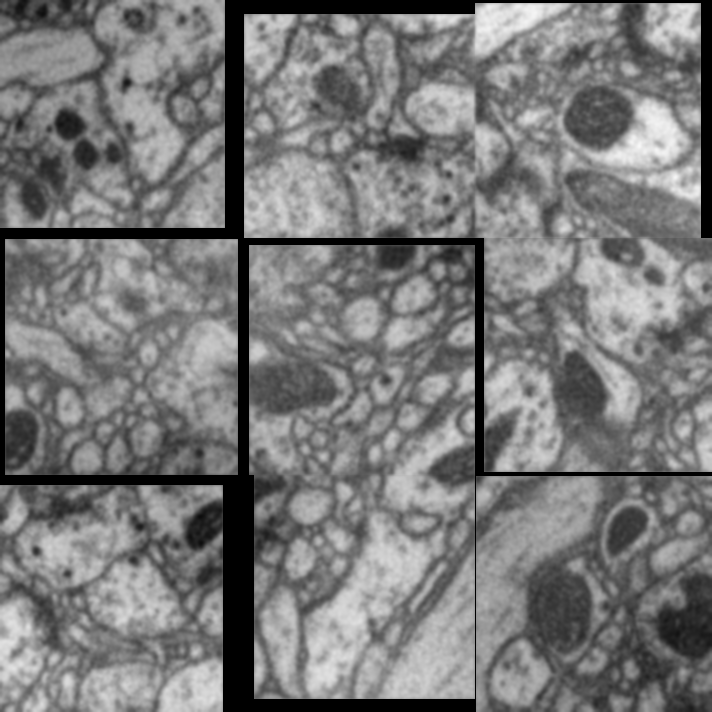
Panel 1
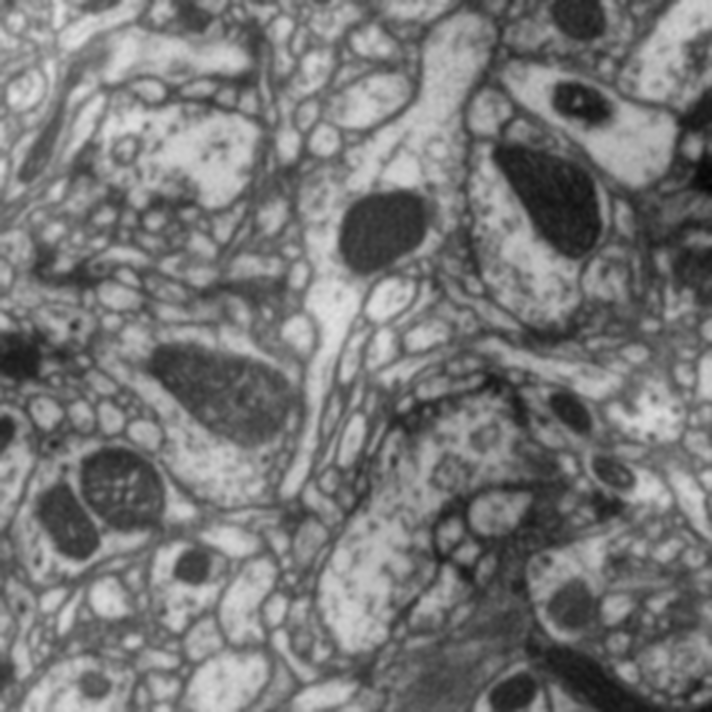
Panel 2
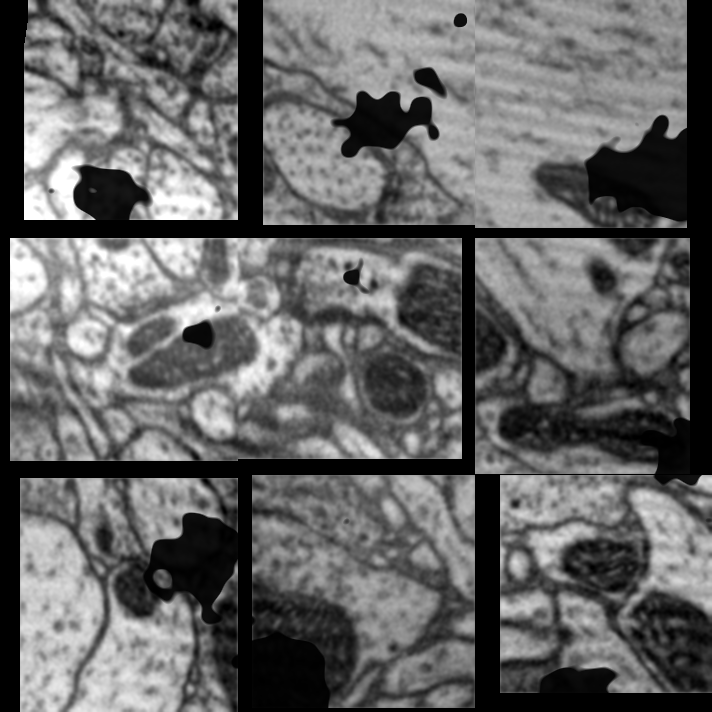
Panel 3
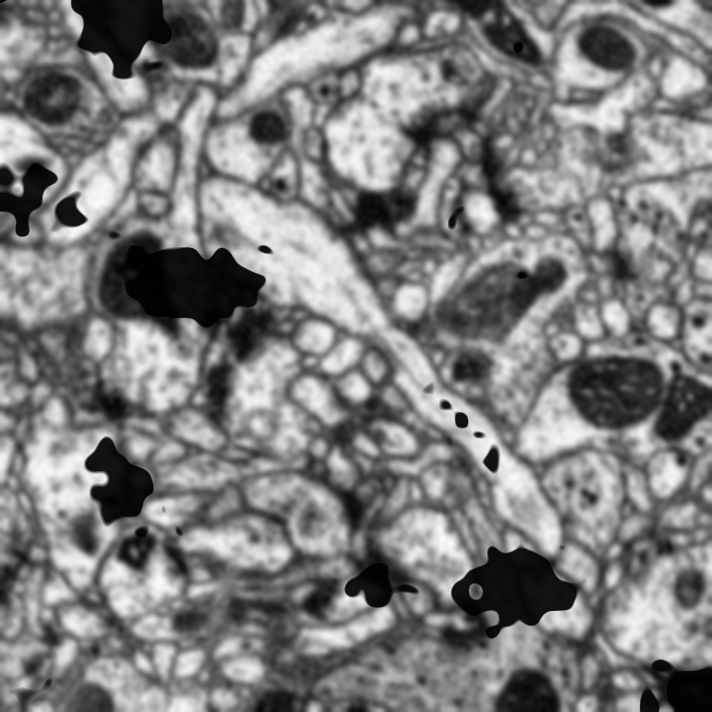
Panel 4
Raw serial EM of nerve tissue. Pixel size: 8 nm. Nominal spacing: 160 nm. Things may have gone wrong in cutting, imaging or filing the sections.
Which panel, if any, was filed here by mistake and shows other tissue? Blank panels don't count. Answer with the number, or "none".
3

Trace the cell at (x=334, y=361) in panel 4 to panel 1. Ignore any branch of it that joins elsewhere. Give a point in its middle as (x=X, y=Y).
(x=435, y=386)

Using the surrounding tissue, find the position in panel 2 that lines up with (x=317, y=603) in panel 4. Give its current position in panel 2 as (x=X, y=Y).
(x=483, y=581)

